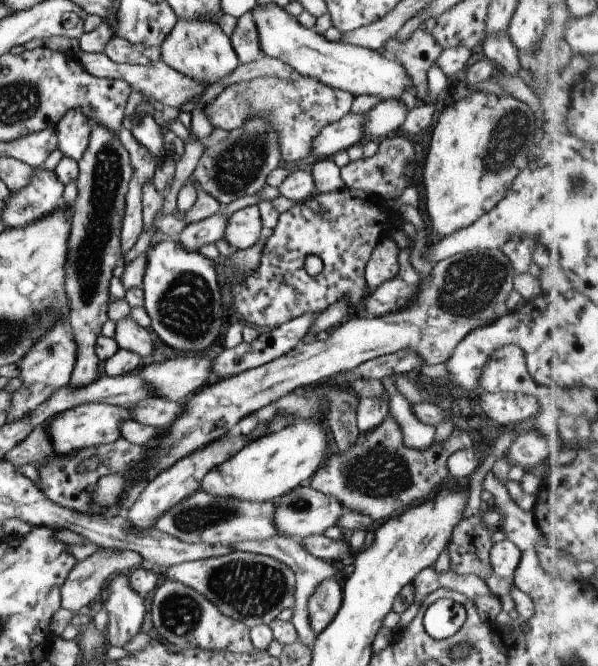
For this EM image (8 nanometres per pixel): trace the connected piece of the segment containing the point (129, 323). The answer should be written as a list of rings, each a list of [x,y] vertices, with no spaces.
[[[131,315],[115,323],[116,330],[113,339],[119,348],[138,354],[145,362],[150,360],[155,349],[152,334],[140,324],[136,324]]]

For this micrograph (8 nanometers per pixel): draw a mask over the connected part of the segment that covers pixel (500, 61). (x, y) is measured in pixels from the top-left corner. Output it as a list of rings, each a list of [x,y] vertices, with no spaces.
[[[485,34],[482,42],[483,53],[495,62],[506,76],[517,76],[521,64],[518,49],[512,44],[508,34]]]

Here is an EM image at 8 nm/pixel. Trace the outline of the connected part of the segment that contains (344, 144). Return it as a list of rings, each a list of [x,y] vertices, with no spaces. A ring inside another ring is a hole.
[[[348,112],[338,122],[322,128],[322,132],[314,138],[310,160],[318,160],[335,156],[339,151],[365,141],[362,134],[364,114]]]

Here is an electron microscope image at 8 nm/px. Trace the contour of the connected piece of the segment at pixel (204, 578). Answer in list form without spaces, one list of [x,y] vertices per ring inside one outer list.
[[[232,551],[224,556],[172,565],[163,571],[168,579],[193,588],[222,614],[245,624],[249,629],[256,625],[269,625],[282,610],[292,609],[296,602],[295,572],[278,559],[266,555]]]

